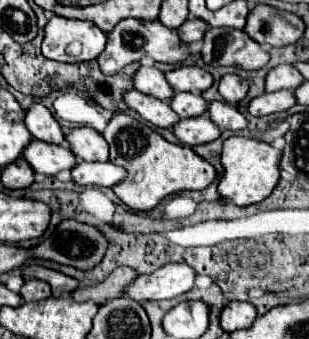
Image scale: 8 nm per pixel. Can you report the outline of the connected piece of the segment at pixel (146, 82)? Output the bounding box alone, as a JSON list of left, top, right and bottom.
[134,65,174,101]

